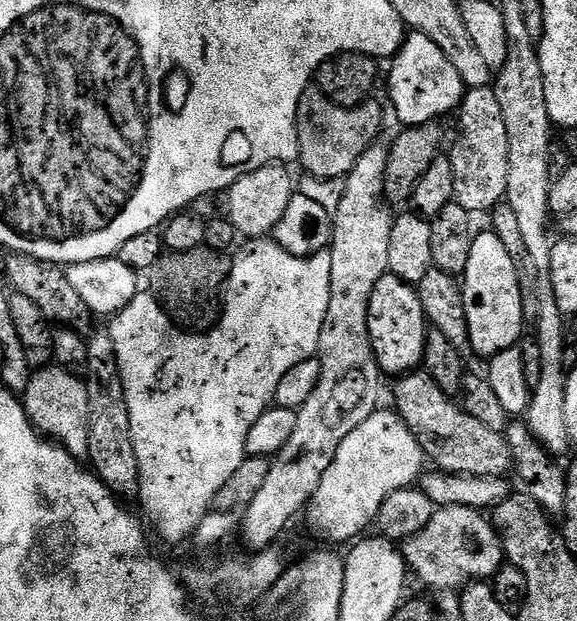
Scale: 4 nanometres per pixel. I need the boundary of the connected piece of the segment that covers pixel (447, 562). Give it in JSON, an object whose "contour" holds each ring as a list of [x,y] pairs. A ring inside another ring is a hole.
{"contour":[[[448,506],[435,511],[432,522],[401,545],[406,567],[430,588],[458,590],[471,581],[493,578],[504,563],[504,541],[481,511],[468,506]]]}

